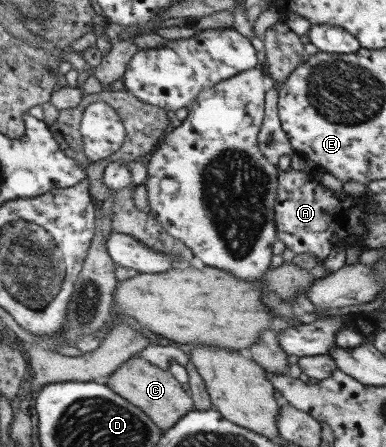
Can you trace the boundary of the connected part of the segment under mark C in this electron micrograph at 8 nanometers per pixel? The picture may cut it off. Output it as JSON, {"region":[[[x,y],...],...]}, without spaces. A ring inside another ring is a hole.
{"region":[[[137,354],[110,375],[106,385],[132,405],[139,407],[162,431],[170,429],[194,407],[191,395],[184,391],[182,384],[172,376],[169,369],[160,369],[143,357],[137,357]]]}

